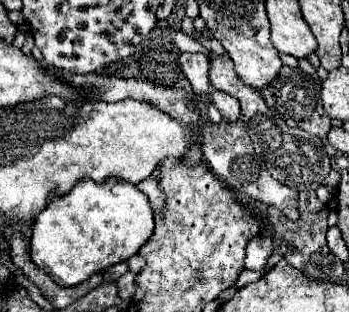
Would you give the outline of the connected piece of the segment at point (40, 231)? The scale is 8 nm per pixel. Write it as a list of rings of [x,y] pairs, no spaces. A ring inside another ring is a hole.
[[[122,179],[106,183],[78,181],[64,197],[50,199],[48,207],[36,217],[30,237],[30,259],[44,273],[74,287],[110,265],[136,255],[152,237],[154,217],[146,195]]]

